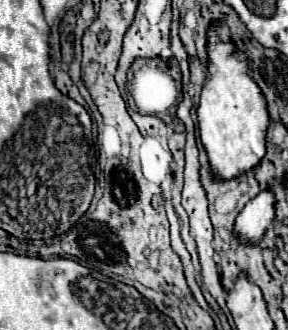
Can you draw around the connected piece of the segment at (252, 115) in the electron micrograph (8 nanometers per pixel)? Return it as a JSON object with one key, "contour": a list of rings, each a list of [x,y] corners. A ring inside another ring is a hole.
{"contour":[[[219,25],[209,29],[209,77],[197,107],[201,141],[207,149],[213,171],[221,179],[233,179],[243,171],[253,169],[265,155],[265,131],[269,127],[269,113],[259,85],[249,75],[249,65],[233,53],[231,41],[221,41]]]}

